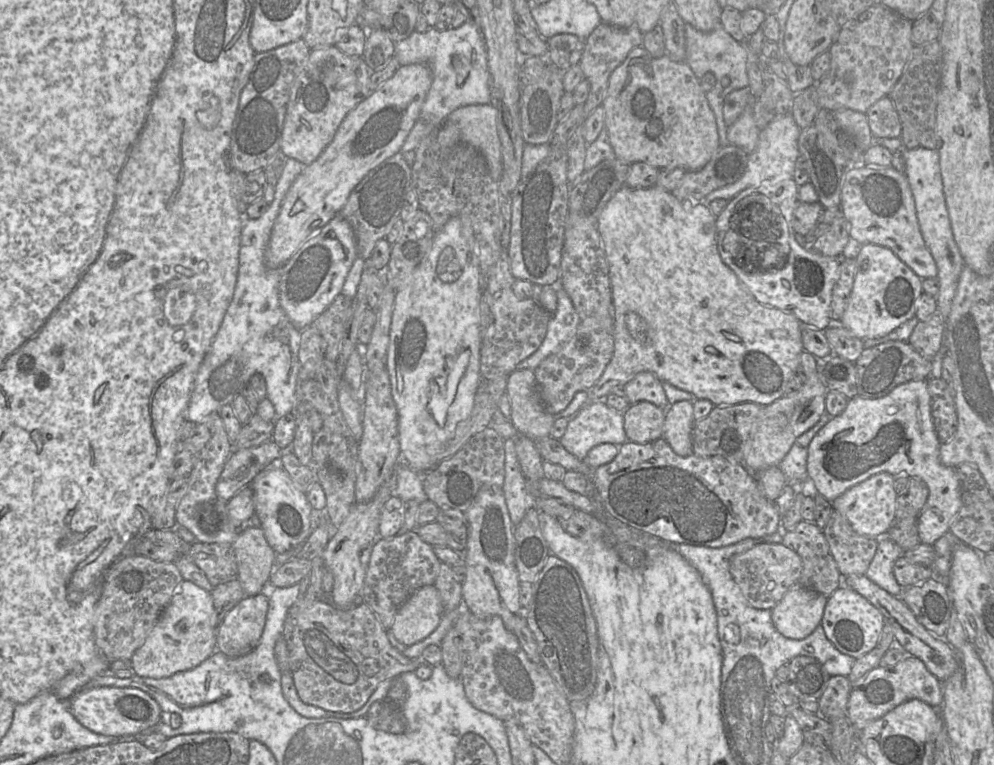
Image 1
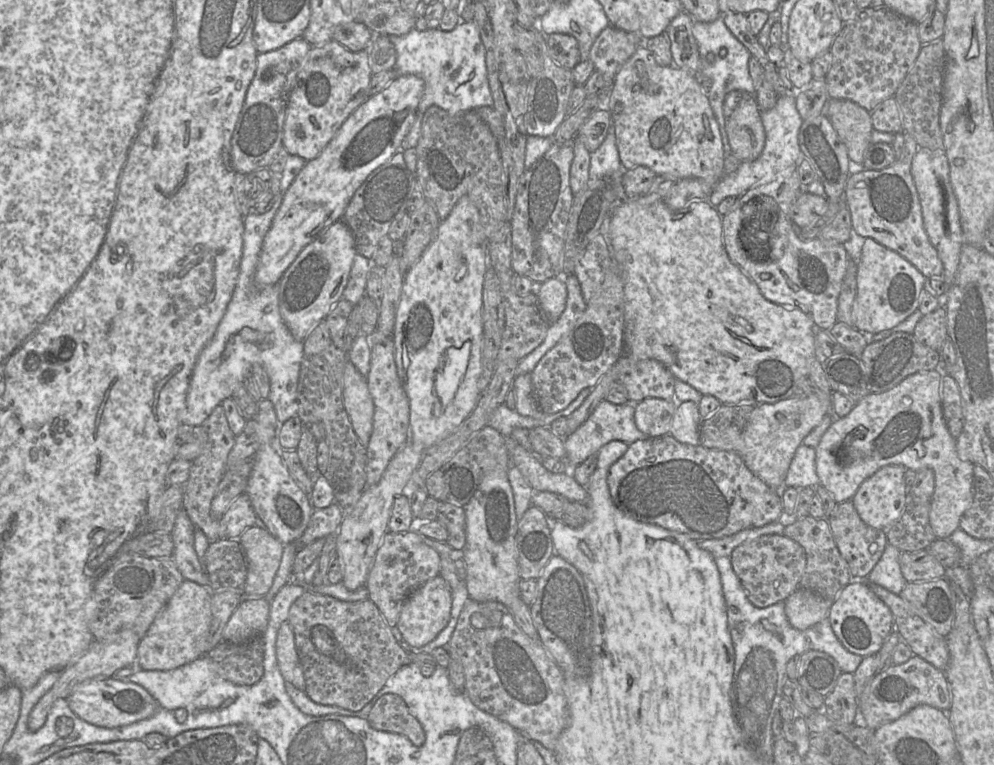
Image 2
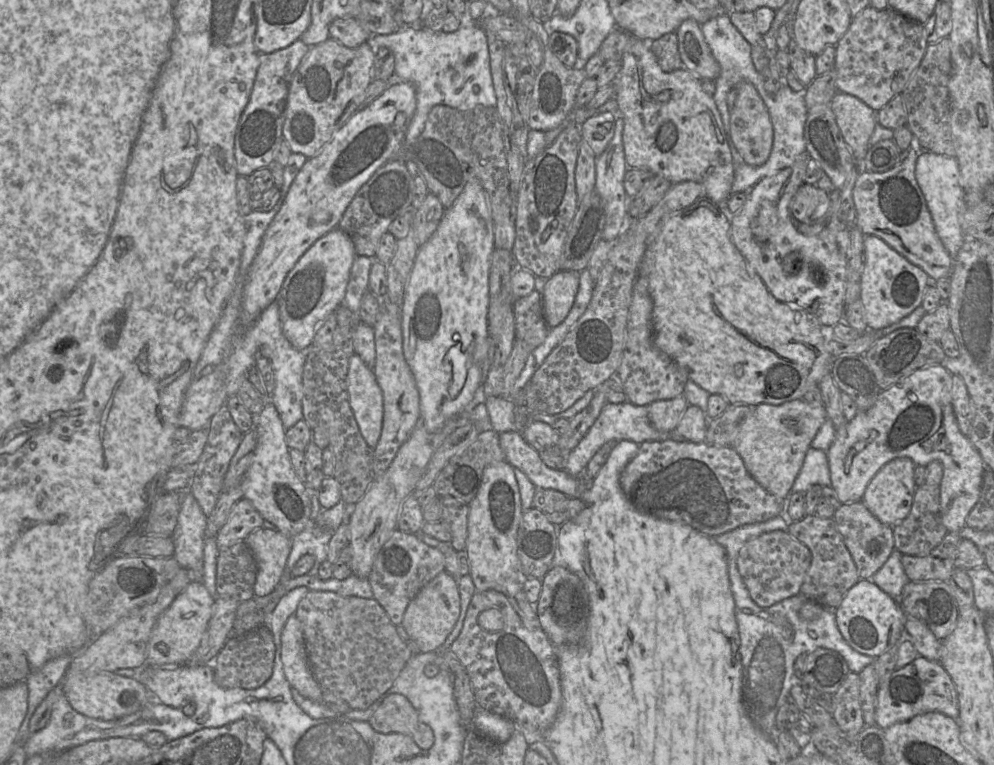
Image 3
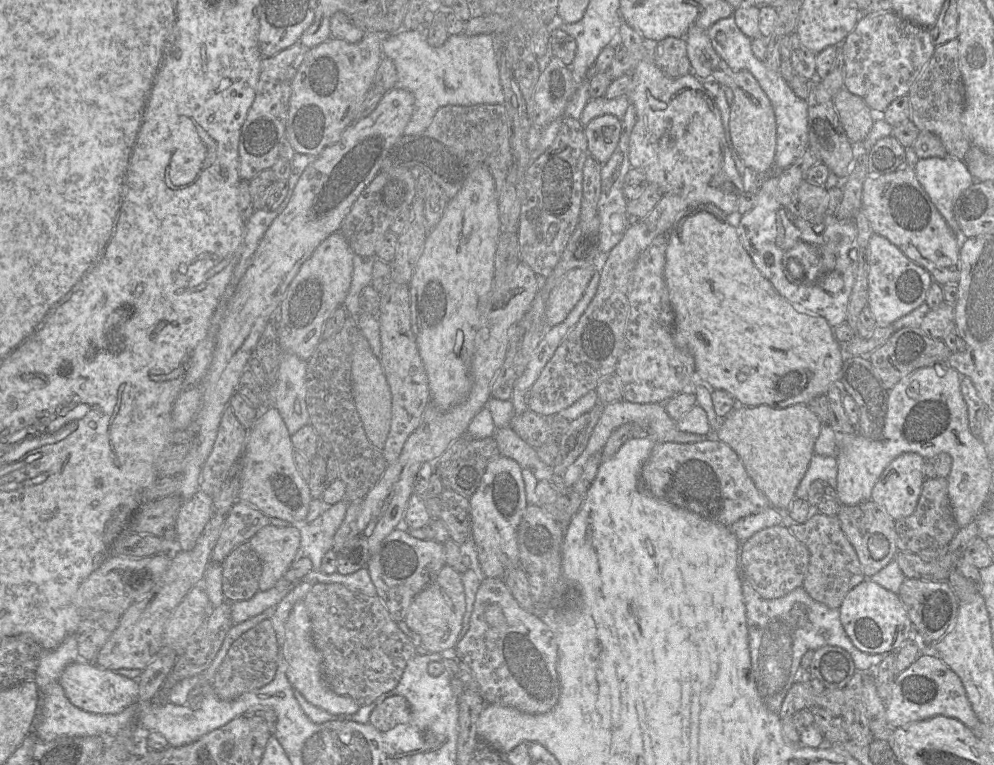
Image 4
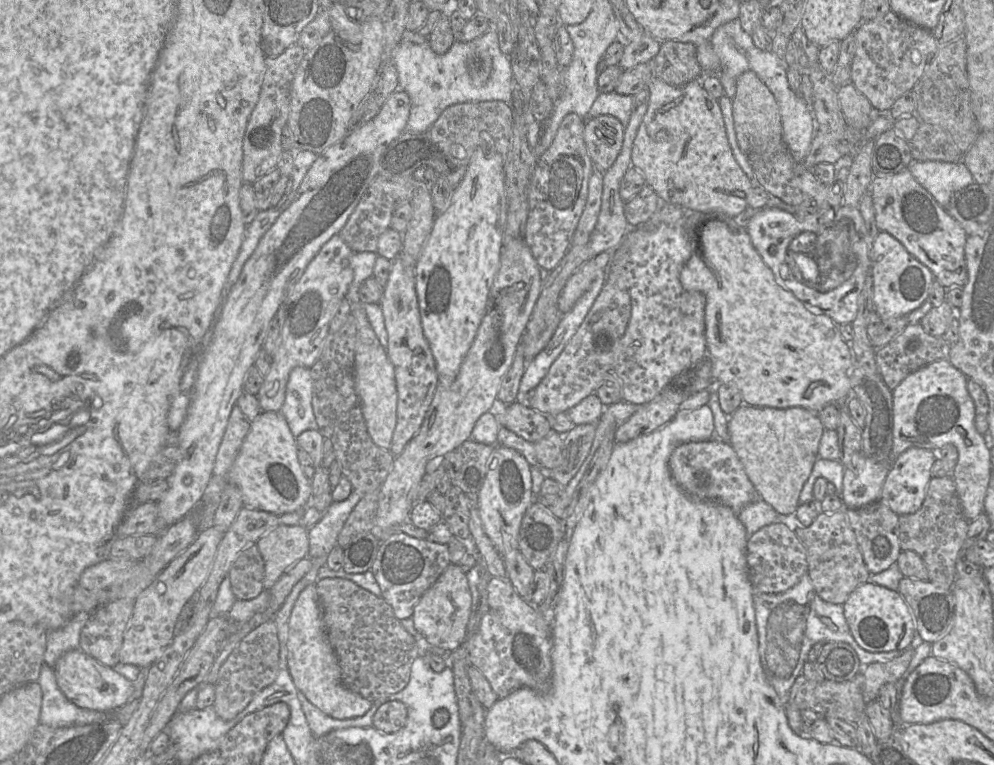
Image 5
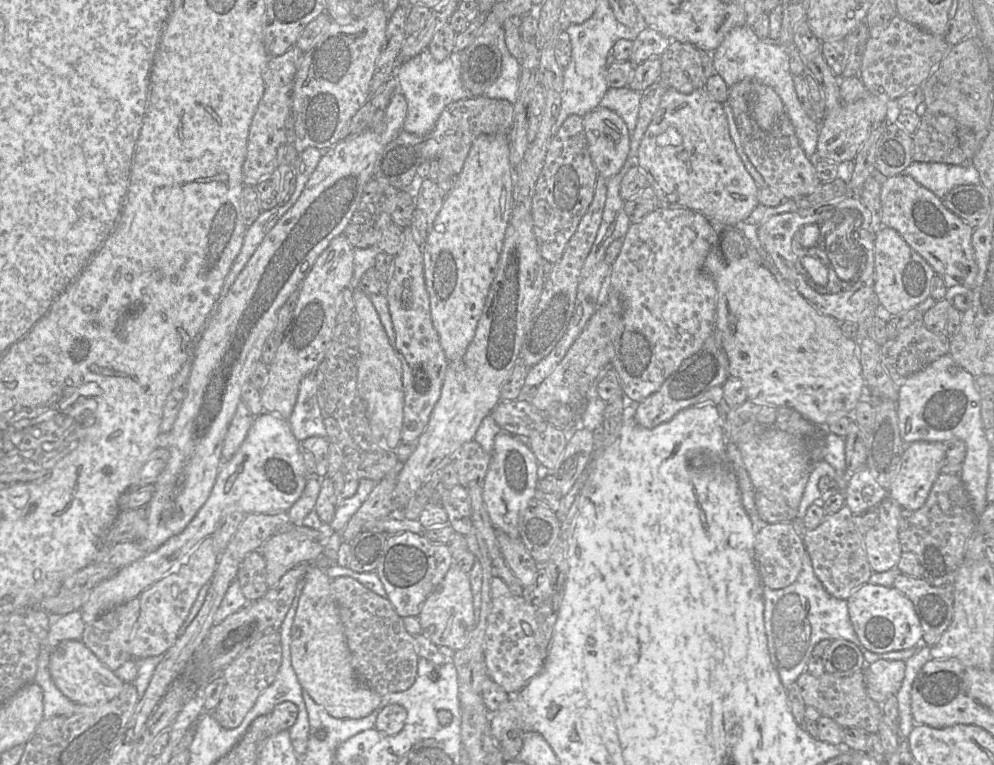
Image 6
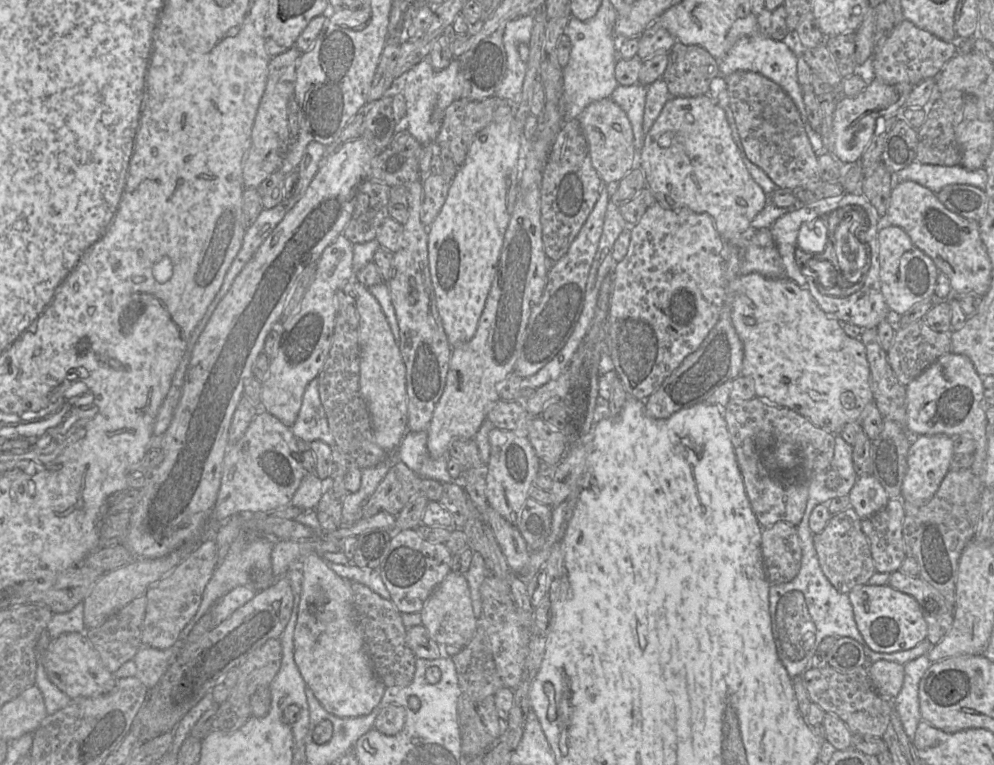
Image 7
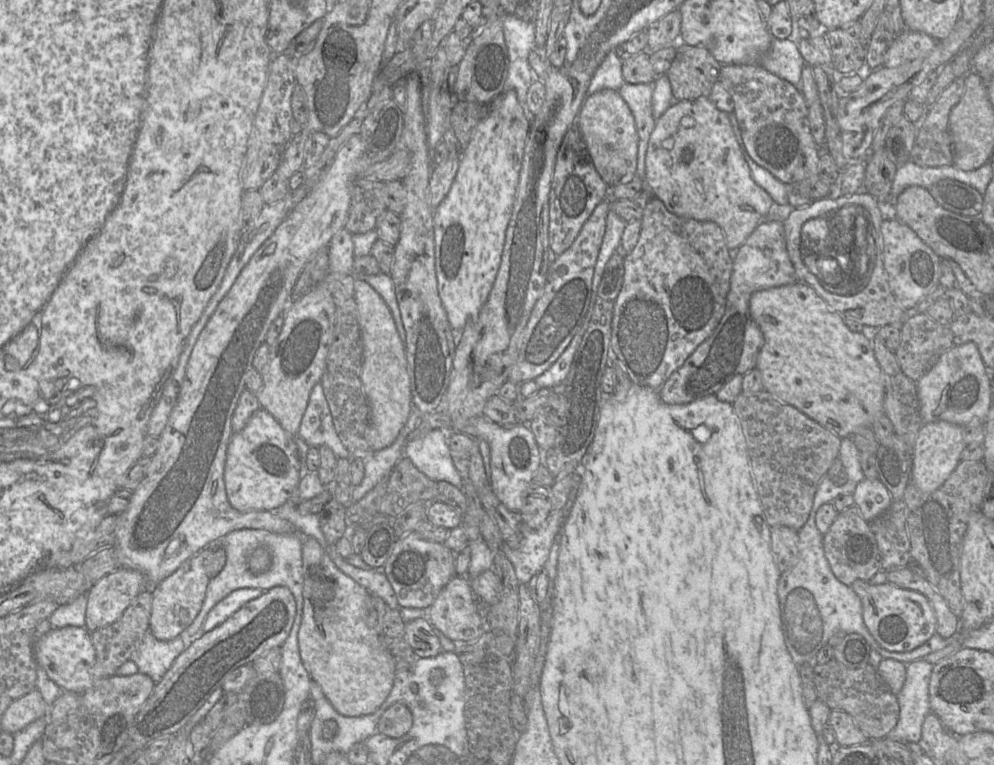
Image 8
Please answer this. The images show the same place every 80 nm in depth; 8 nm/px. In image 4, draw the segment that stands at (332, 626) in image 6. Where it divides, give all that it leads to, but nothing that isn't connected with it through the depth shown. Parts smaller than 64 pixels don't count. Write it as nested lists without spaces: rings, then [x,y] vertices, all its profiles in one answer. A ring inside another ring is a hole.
[[[303,600],[292,607],[285,625],[284,657],[287,662],[286,675],[293,688],[316,707],[333,715],[355,714],[361,706],[348,696],[340,696],[325,683],[321,673],[321,655],[311,636],[311,622]]]

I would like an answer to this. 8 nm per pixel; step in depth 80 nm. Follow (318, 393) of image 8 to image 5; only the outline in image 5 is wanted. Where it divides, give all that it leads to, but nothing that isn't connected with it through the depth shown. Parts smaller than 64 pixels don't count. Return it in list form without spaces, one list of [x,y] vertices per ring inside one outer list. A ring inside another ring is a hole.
[[[297,366],[291,371],[280,412],[295,438],[306,430],[318,429],[312,407],[312,387],[310,368]]]

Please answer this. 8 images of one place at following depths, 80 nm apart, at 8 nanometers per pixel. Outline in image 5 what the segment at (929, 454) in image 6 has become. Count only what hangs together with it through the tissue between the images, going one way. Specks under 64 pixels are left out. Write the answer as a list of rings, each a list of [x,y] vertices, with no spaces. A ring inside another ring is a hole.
[[[910,447],[899,454],[892,462],[883,482],[880,500],[896,514],[912,514],[922,505],[931,476],[931,467],[936,461],[936,451],[926,448]]]

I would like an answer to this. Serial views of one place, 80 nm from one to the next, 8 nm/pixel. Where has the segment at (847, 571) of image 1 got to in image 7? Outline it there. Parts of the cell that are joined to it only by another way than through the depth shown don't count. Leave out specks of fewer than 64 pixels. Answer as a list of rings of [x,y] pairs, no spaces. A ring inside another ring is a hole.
[[[890,498],[882,509],[861,519],[861,529],[869,540],[877,572],[897,571],[907,557],[903,538],[904,516],[903,500]]]

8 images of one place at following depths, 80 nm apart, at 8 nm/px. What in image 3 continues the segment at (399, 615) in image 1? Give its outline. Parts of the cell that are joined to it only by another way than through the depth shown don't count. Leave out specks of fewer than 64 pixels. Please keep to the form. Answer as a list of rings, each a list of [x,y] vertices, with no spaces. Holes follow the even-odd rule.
[[[445,570],[426,583],[409,602],[401,622],[408,635],[417,643],[422,653],[439,648],[454,628],[460,616],[458,579]]]

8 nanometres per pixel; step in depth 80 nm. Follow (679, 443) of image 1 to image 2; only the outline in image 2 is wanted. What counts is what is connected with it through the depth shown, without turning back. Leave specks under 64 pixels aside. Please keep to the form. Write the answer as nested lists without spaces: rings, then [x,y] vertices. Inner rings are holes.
[[[692,401],[677,403],[669,435],[683,444],[699,445],[699,427],[701,421],[702,417],[696,403]]]

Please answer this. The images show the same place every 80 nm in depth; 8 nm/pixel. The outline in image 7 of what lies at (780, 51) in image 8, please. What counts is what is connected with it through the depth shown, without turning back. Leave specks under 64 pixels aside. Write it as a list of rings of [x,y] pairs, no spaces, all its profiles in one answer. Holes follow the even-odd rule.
[[[758,32],[754,35],[740,38],[718,64],[720,75],[723,77],[738,70],[751,71],[759,73],[778,84],[795,103],[803,120],[804,128],[811,146],[817,154],[820,154],[820,152],[824,151],[824,144],[820,133],[813,130],[807,120],[802,96],[802,86],[797,76],[797,62],[798,55],[795,54],[786,43],[774,40],[769,35]]]

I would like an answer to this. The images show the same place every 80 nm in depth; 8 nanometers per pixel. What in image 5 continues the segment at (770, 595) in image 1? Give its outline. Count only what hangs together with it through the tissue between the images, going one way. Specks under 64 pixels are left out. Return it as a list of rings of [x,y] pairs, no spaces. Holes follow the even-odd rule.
[[[781,518],[748,537],[746,564],[753,589],[767,594],[782,593],[793,587],[807,572],[807,550],[795,533],[793,518]]]

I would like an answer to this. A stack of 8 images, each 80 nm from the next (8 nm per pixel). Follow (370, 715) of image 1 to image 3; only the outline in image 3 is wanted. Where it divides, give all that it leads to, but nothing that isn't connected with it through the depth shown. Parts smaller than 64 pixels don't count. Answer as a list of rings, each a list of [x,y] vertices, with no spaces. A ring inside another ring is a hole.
[[[399,693],[389,694],[368,722],[379,733],[410,736],[422,749],[429,749],[434,743],[432,729],[419,721],[417,711],[409,700]]]

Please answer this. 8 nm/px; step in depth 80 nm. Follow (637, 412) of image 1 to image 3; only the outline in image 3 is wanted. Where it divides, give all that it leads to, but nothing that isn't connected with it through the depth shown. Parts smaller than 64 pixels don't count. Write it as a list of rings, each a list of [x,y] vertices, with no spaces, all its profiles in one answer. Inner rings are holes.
[[[683,395],[654,401],[647,405],[650,423],[658,431],[674,431],[688,405]]]

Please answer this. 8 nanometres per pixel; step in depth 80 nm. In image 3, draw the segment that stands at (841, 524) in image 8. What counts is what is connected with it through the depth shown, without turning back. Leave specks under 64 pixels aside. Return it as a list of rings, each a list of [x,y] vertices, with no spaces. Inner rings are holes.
[[[815,514],[791,523],[787,532],[803,543],[811,553],[811,562],[801,585],[800,594],[828,609],[836,609],[846,592],[859,580],[856,565],[837,530],[833,518],[820,518]]]

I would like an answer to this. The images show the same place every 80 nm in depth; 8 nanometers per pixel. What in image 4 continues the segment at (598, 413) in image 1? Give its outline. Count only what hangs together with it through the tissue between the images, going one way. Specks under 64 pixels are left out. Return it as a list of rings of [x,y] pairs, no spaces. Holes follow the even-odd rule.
[[[621,399],[616,402],[608,403],[604,405],[600,419],[598,420],[597,424],[595,425],[591,436],[589,438],[588,444],[584,451],[579,455],[579,457],[567,468],[564,476],[563,476],[563,482],[564,482],[564,487],[567,489],[571,489],[574,484],[577,482],[579,477],[581,476],[584,467],[589,460],[589,458],[594,455],[595,453],[601,452],[603,446],[609,439],[610,435],[612,432],[618,428],[619,426],[626,424],[626,423],[636,423],[643,427],[645,430],[645,434],[649,437],[651,437],[653,440],[658,442],[678,442],[678,443],[693,443],[693,442],[699,442],[701,441],[704,437],[709,437],[709,436],[700,436],[697,434],[693,433],[688,433],[688,432],[682,432],[677,429],[676,427],[676,422],[673,421],[668,414],[666,413],[664,406],[662,403],[645,403],[645,404],[640,404],[640,403],[632,403],[627,400]]]

